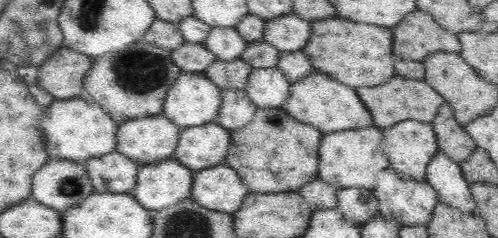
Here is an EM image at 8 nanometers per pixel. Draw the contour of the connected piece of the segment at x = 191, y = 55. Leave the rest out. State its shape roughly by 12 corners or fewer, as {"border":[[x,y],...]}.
{"border":[[202,43],[171,50],[172,62],[186,72],[207,69],[217,56]]}

